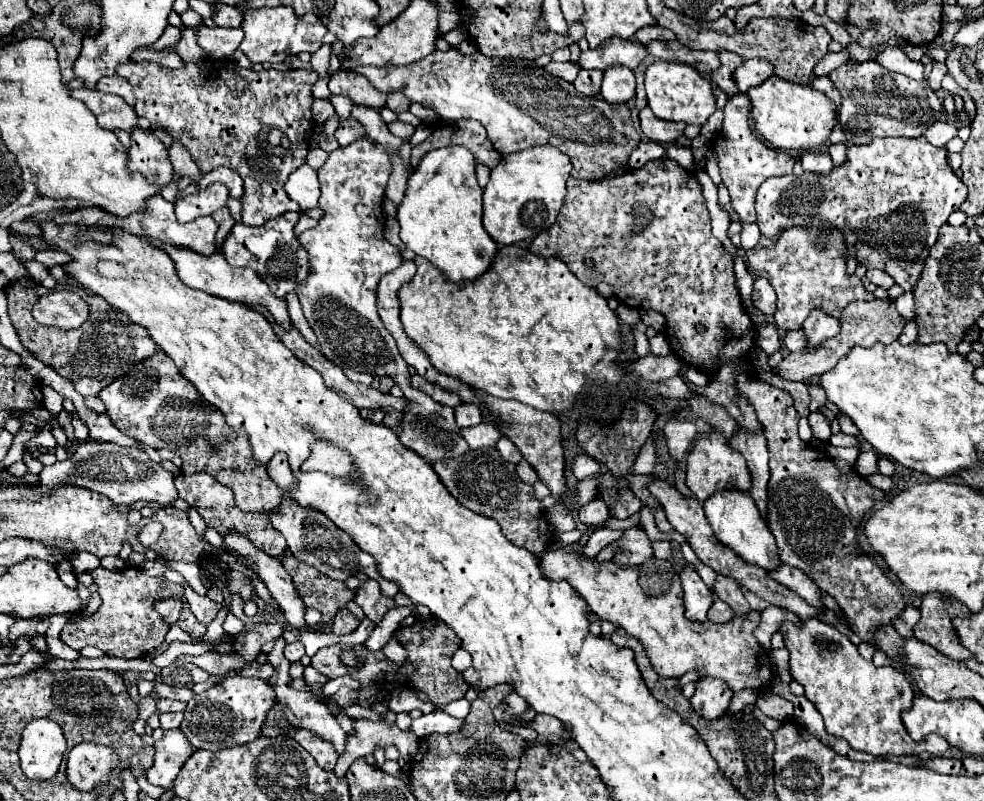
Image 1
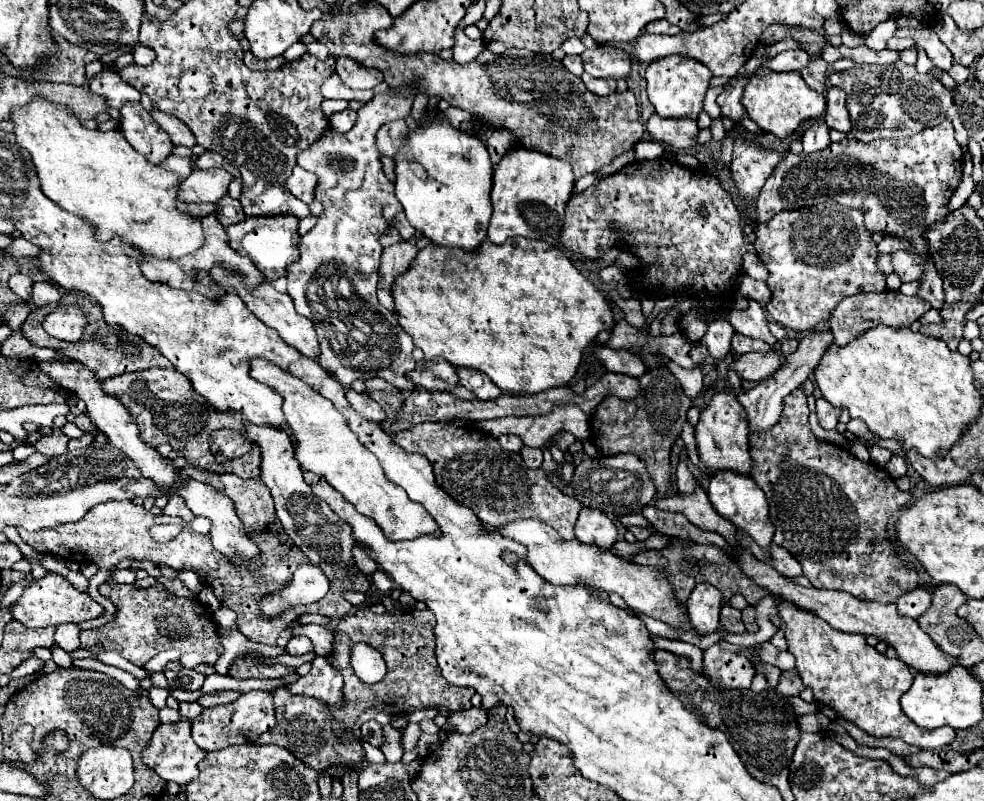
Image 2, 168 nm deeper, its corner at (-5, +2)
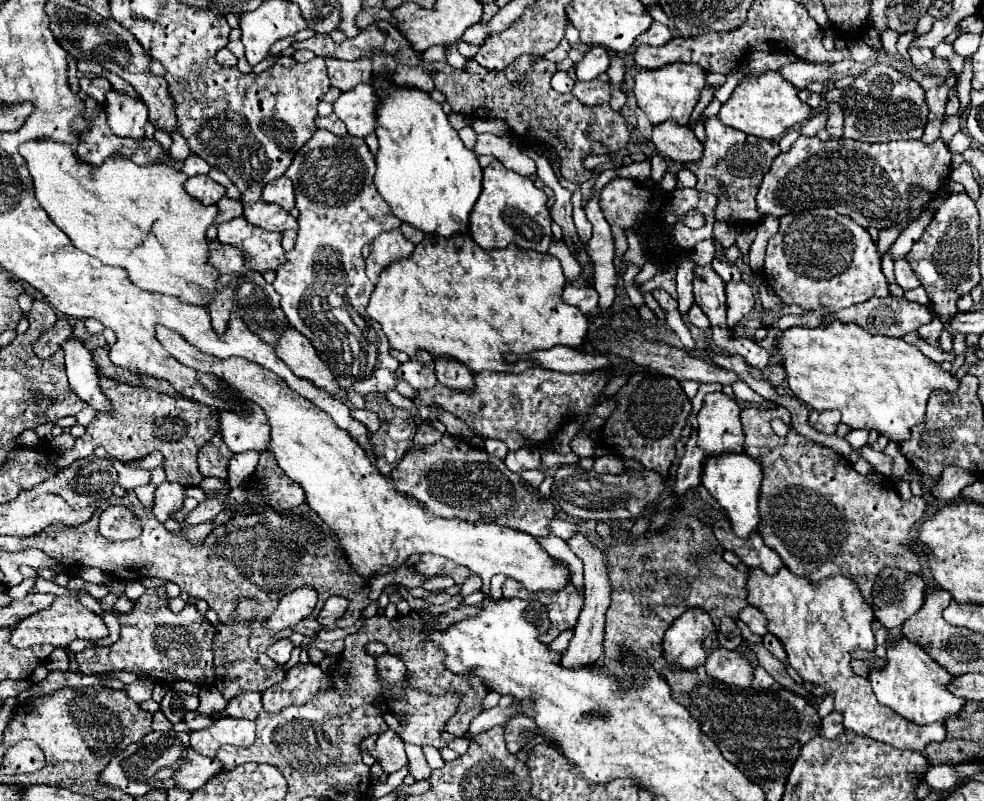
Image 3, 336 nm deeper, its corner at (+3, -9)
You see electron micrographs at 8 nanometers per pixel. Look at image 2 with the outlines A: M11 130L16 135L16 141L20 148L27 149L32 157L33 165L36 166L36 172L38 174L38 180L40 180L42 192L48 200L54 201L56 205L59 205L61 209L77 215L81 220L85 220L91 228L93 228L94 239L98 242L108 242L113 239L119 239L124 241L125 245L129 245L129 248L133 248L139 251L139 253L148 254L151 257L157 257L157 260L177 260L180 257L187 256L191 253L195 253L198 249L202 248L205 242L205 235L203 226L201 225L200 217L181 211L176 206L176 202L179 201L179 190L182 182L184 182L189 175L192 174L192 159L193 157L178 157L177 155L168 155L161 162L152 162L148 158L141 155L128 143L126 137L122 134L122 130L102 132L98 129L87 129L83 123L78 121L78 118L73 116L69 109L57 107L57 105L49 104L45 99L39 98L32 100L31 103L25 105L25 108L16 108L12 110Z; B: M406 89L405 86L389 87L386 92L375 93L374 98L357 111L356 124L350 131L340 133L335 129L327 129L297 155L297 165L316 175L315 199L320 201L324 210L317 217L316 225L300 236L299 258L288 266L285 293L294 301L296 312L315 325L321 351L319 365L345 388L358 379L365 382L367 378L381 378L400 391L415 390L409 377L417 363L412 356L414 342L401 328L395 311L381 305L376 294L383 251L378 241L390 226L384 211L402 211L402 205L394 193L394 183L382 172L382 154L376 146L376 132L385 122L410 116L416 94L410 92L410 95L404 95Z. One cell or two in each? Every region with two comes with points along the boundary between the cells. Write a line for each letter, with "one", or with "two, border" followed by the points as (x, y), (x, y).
A: one
B: one

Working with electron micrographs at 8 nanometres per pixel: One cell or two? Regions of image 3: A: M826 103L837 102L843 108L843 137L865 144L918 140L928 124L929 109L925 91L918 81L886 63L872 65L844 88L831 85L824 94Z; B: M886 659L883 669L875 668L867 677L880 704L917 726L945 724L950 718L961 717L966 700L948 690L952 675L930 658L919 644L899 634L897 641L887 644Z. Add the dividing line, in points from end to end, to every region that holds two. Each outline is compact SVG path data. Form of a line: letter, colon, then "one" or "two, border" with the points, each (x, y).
A: one
B: one

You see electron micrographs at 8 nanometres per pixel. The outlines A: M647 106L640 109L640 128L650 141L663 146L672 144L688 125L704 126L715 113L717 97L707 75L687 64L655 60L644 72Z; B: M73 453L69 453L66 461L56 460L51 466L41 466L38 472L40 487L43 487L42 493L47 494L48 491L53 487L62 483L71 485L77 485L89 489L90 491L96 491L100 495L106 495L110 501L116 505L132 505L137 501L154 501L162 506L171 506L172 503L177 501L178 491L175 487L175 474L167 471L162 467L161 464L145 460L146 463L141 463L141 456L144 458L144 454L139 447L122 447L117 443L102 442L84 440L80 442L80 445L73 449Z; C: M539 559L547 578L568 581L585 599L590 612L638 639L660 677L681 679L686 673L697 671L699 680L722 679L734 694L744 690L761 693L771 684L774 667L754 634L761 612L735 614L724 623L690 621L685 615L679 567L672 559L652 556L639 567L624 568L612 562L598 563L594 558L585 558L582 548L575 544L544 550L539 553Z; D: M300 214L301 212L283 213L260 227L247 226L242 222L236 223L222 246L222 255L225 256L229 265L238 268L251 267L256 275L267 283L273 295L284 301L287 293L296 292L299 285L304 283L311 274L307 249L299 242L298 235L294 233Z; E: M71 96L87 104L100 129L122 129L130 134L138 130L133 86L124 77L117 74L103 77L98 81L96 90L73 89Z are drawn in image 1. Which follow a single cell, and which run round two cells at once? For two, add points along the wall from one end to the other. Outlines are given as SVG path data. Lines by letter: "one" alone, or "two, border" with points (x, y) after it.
A: two, border (647, 106), (664, 120), (682, 121), (687, 125)
B: one
C: one
D: one
E: two, border (96, 90), (117, 94), (133, 104)

